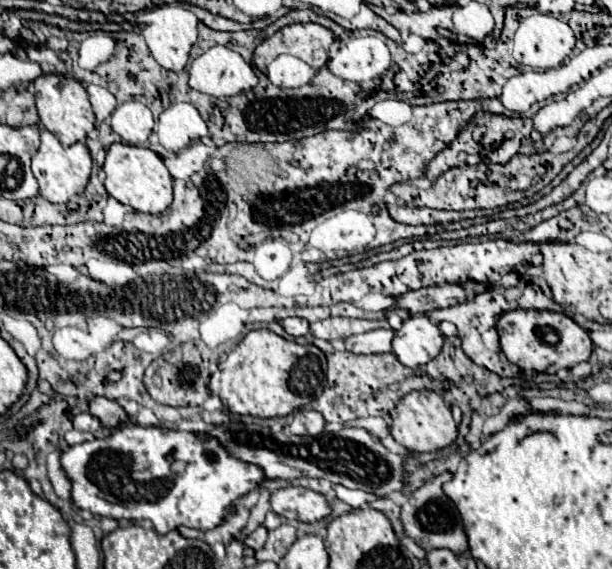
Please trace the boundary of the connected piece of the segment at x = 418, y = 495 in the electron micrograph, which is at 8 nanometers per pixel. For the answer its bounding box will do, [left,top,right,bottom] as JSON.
[401,473,467,553]

